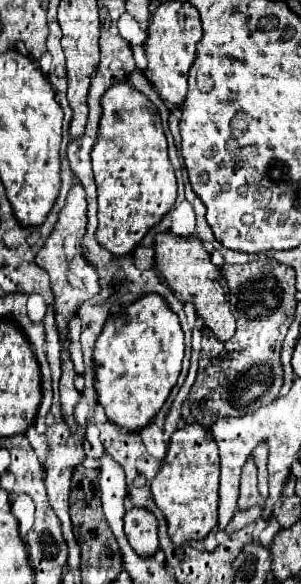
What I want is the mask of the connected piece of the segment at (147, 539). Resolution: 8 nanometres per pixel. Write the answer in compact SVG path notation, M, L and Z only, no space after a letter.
M132 508L124 516L124 532L130 546L142 558L154 556L158 550L158 520L150 510Z

